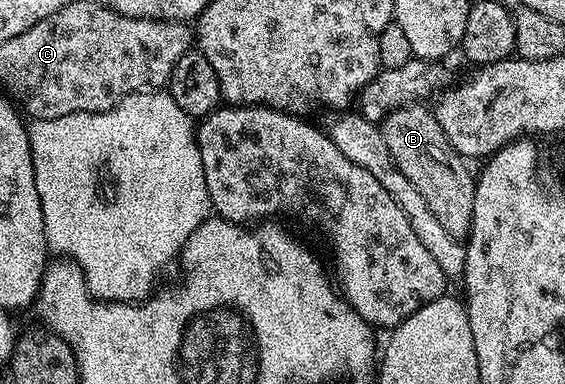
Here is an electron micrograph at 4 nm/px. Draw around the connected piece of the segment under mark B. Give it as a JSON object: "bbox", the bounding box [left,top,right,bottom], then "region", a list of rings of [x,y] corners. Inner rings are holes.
{"bbox":[381,103,476,238],"region":[[[423,103],[402,105],[382,121],[381,128],[385,147],[389,147],[389,155],[393,155],[393,163],[401,175],[421,191],[425,203],[429,203],[429,211],[433,211],[441,227],[445,227],[449,235],[466,238],[471,232],[476,174],[467,170],[468,162],[449,143],[434,112]]]}

